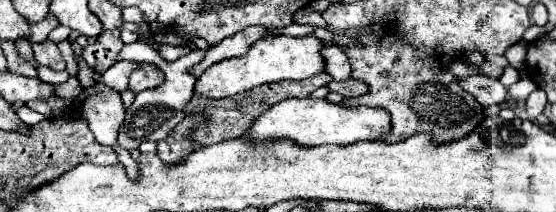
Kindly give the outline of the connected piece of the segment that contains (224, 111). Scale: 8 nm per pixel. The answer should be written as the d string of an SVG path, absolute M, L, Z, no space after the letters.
M318 73L316 77L308 77L302 81L278 81L278 83L268 83L268 85L260 85L256 89L250 89L248 93L240 93L236 97L226 97L226 99L210 99L210 97L200 97L198 93L192 95L192 99L184 105L186 115L198 115L202 119L206 119L204 123L200 123L198 127L192 127L190 131L190 139L196 141L196 145L214 145L220 143L224 139L234 139L244 135L250 127L252 121L256 121L256 117L260 117L260 113L266 113L272 105L288 99L288 97L308 97L314 89L328 85L332 81L332 77L328 77L328 73Z

